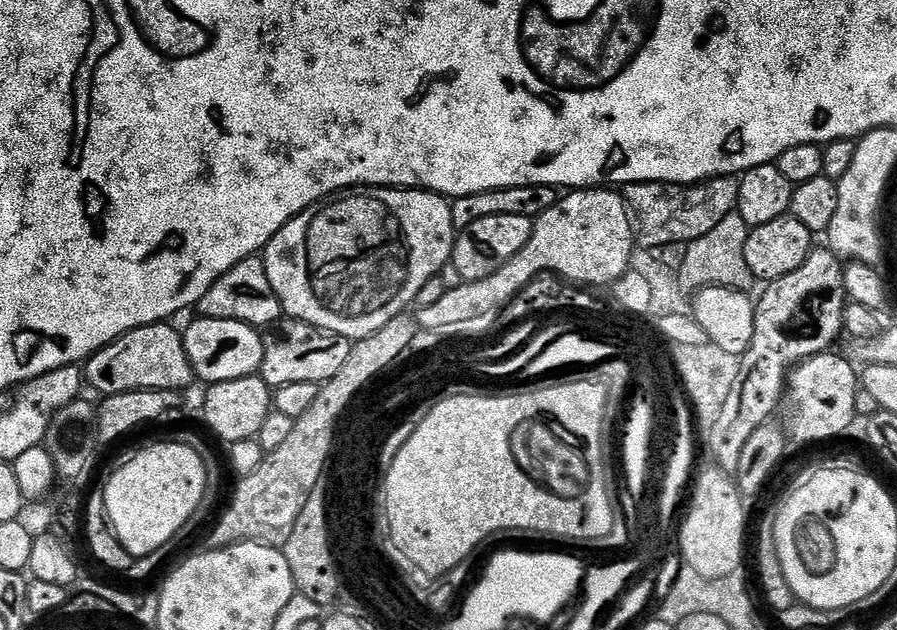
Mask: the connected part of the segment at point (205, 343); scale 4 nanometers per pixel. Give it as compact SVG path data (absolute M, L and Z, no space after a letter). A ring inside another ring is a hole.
M196 318L196 321L194 321L188 329L183 329L182 339L184 342L184 354L188 357L188 365L192 367L195 379L197 381L205 380L205 385L211 386L214 384L225 384L226 382L230 382L231 380L245 380L247 376L257 375L257 373L259 373L264 367L264 341L262 339L261 333L257 331L255 327L252 327L248 324L243 324L242 322L234 320L209 320Z

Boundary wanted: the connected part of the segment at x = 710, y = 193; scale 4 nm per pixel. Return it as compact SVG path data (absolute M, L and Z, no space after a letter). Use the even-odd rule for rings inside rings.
M731 176L681 186L678 184L626 184L622 195L624 205L633 221L644 225L637 227L634 240L637 245L653 250L662 249L668 243L684 243L701 238L722 218L737 211L740 199L740 185ZM649 223L649 224L648 224Z

